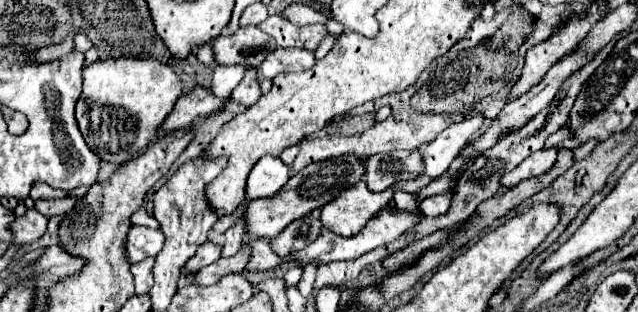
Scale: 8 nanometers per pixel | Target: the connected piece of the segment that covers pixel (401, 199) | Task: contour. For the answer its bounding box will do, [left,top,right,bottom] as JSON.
[394,191,420,215]

